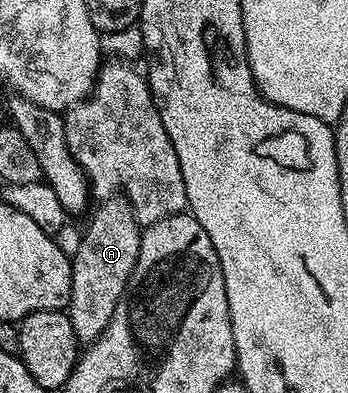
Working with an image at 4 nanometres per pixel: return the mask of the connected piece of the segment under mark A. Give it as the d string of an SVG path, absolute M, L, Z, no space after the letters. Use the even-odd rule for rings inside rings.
M117 193L103 198L97 205L99 207L93 210L95 213L90 225L84 229L78 253L71 258L72 291L66 308L79 342L86 345L98 340L115 314L142 242L142 227L125 197Z

